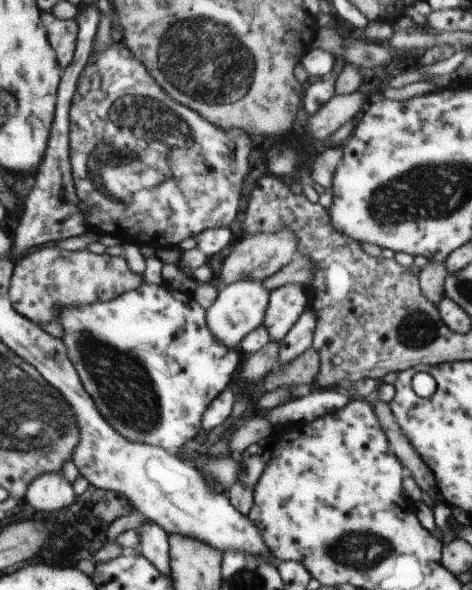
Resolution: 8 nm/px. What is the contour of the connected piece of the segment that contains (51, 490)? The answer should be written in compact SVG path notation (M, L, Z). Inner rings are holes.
M46 473L37 477L28 485L23 498L30 507L38 511L42 509L62 509L74 501L74 491L70 483L54 473Z

